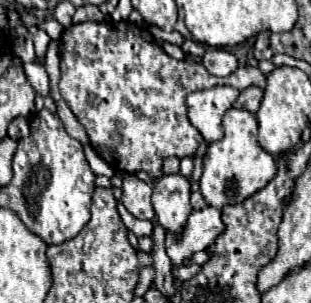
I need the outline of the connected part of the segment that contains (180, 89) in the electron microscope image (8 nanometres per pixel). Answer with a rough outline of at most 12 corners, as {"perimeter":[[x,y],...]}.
{"perimeter":[[131,22],[73,24],[59,92],[113,170],[195,156],[191,92],[265,88]]}

